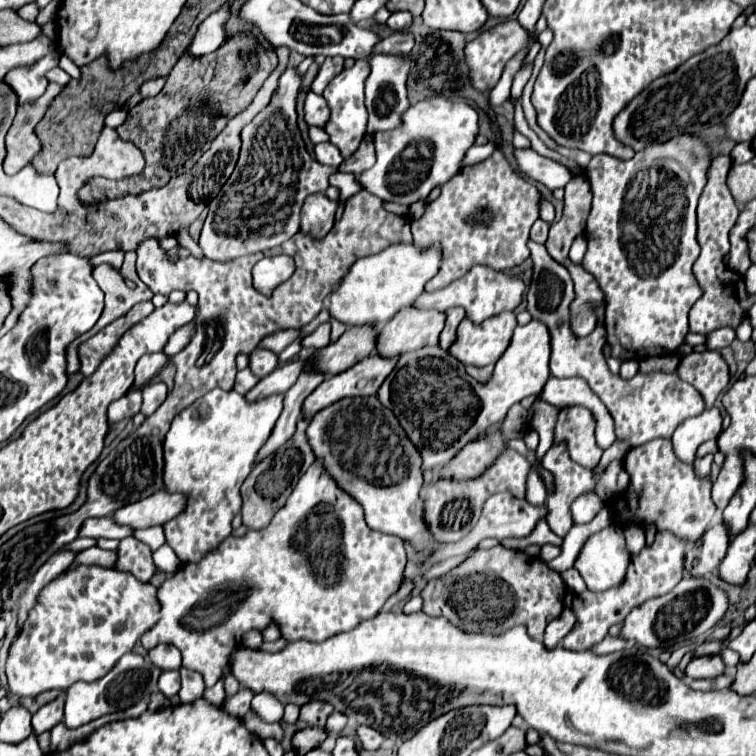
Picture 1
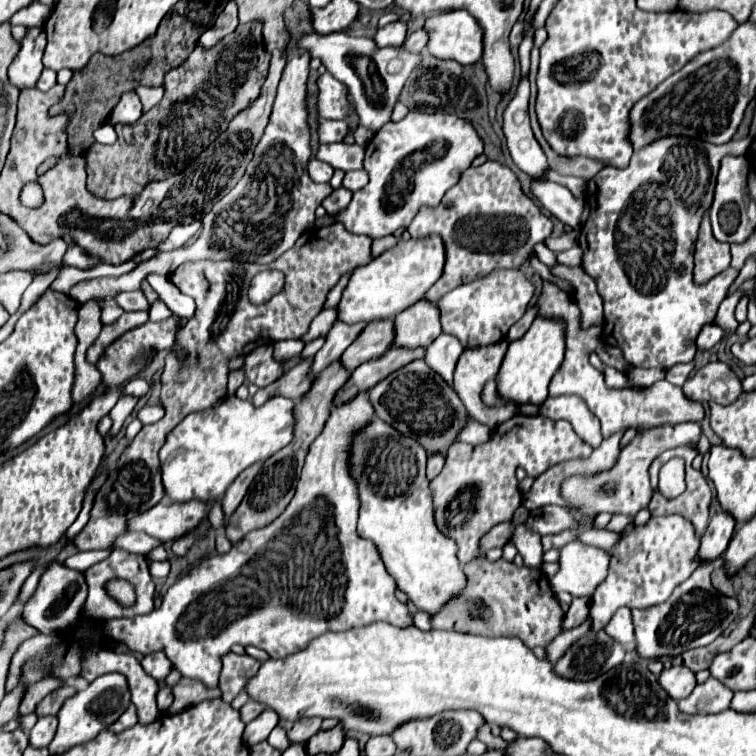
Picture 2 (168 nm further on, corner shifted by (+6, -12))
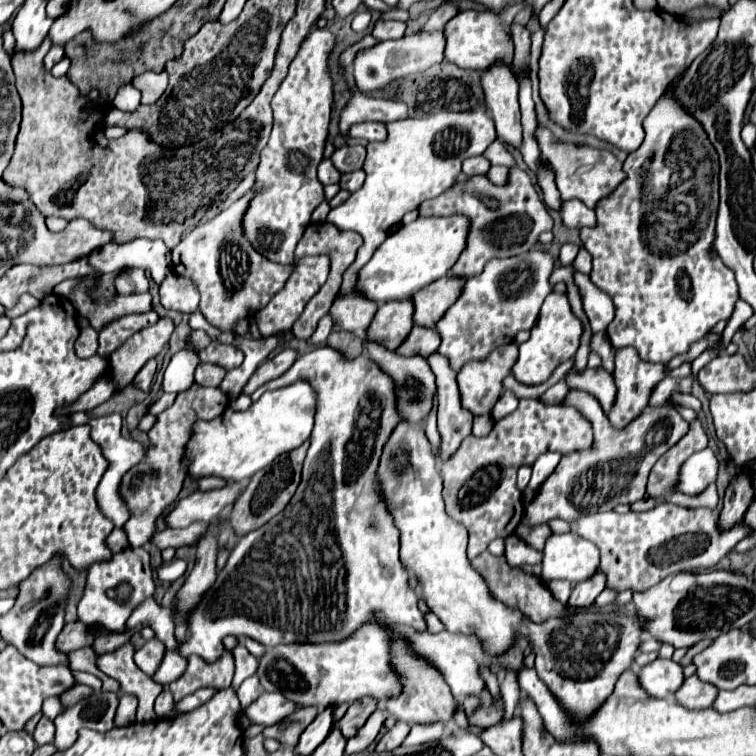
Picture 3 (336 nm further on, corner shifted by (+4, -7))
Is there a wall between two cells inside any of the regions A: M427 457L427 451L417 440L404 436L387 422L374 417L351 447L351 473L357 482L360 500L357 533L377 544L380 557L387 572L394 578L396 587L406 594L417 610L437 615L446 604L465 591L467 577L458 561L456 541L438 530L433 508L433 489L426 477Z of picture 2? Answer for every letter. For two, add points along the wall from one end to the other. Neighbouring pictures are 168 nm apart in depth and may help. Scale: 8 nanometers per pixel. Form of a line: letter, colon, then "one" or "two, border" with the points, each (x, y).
A: one

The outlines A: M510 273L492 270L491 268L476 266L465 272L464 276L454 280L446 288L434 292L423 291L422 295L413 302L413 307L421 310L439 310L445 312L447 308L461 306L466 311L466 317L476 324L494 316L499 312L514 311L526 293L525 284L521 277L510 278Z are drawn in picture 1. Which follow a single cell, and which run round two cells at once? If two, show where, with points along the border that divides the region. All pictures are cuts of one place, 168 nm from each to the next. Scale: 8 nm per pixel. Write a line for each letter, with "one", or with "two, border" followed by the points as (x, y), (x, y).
A: one

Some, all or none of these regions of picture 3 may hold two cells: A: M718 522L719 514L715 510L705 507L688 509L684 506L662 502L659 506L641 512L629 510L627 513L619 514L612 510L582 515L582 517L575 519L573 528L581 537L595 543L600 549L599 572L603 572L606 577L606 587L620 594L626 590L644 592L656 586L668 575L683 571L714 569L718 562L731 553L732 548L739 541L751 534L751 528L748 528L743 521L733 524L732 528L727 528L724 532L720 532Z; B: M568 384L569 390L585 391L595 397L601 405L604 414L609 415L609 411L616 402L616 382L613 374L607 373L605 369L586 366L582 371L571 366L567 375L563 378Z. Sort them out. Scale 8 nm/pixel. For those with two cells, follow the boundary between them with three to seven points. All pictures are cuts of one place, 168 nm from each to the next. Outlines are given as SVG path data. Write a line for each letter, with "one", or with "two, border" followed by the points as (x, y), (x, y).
A: one
B: one

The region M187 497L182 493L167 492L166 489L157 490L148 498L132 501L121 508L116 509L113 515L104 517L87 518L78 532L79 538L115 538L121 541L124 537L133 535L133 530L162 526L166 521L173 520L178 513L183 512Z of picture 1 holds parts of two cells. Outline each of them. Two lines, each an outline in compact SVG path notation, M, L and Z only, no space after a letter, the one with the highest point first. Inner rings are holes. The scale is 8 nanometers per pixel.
M160 489L148 498L132 501L116 509L113 520L116 524L130 527L132 530L162 526L184 511L186 501L187 497L182 493L171 493L166 489Z
M113 515L87 518L78 532L79 538L115 538L118 541L130 535L133 535L132 528L116 524Z

